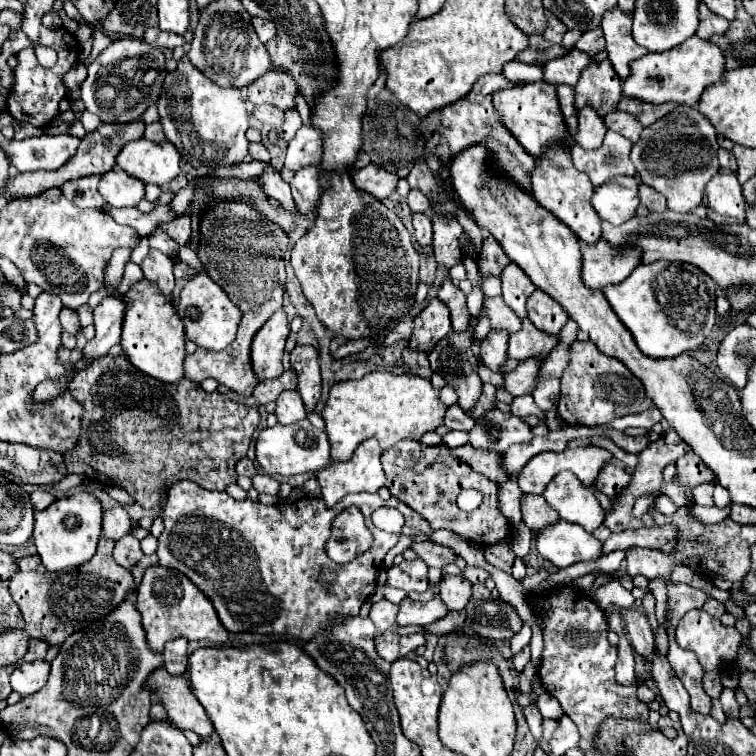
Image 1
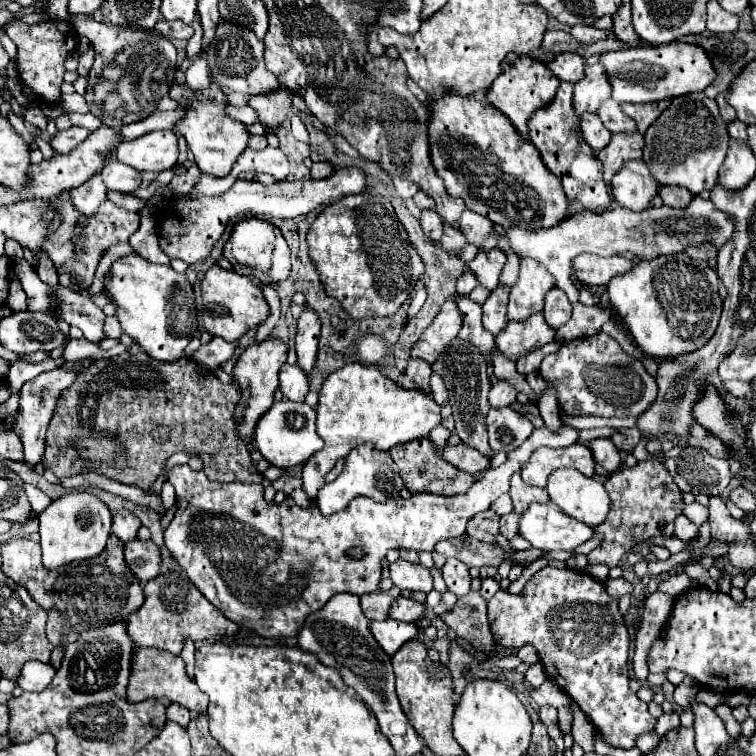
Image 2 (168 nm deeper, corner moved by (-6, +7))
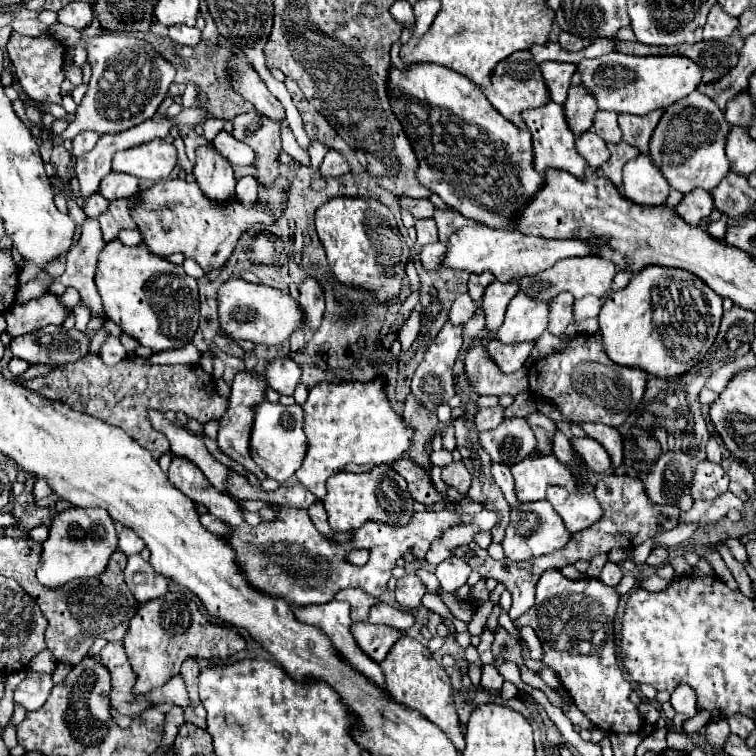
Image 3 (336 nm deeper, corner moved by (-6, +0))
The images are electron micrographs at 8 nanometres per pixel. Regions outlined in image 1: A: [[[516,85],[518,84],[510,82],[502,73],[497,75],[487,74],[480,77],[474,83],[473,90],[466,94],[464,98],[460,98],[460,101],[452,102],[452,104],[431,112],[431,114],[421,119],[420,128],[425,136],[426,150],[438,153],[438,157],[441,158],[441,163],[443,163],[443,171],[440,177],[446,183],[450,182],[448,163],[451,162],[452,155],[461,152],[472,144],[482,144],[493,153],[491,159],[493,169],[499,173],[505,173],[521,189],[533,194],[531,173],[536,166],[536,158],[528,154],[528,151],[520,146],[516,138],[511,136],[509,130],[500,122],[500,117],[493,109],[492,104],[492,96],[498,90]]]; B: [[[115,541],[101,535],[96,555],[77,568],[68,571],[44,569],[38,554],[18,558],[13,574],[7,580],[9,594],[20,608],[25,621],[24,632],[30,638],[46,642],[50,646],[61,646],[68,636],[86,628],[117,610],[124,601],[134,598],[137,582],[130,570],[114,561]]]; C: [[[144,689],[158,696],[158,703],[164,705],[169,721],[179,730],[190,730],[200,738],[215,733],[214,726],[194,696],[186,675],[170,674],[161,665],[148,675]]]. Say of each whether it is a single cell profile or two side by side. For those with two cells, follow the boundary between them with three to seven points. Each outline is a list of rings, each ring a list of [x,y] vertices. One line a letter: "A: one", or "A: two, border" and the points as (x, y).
A: one
B: one
C: one

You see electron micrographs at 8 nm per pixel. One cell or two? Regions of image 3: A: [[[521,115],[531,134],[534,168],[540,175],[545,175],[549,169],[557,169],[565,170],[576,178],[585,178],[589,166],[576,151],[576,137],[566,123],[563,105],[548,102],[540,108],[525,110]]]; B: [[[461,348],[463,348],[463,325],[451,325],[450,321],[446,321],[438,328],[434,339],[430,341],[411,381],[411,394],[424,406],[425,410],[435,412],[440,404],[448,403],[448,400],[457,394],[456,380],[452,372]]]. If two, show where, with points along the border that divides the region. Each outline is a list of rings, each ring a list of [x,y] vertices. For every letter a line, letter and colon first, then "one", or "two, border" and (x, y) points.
A: one
B: one

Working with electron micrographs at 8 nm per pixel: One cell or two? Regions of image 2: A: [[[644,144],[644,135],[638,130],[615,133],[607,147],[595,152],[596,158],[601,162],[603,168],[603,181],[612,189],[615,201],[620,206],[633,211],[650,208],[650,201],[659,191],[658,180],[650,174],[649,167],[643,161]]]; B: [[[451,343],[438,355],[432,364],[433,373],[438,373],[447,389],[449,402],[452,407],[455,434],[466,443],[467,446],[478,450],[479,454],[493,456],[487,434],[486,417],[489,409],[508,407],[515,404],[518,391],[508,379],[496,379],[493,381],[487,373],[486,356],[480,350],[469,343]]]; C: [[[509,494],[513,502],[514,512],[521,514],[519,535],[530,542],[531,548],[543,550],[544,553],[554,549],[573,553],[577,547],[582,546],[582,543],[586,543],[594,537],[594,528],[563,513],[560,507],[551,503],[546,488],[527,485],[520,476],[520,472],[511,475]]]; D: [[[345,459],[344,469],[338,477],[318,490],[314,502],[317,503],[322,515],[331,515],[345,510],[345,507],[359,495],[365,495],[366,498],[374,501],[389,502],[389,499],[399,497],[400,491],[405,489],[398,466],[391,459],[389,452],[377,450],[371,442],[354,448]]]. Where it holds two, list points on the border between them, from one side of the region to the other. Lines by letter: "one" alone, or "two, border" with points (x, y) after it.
A: two, border (642, 160), (628, 160), (612, 177), (609, 185)
B: two, border (494, 381), (488, 389), (487, 395), (490, 408)
C: two, border (550, 502), (533, 503), (520, 513)
D: one

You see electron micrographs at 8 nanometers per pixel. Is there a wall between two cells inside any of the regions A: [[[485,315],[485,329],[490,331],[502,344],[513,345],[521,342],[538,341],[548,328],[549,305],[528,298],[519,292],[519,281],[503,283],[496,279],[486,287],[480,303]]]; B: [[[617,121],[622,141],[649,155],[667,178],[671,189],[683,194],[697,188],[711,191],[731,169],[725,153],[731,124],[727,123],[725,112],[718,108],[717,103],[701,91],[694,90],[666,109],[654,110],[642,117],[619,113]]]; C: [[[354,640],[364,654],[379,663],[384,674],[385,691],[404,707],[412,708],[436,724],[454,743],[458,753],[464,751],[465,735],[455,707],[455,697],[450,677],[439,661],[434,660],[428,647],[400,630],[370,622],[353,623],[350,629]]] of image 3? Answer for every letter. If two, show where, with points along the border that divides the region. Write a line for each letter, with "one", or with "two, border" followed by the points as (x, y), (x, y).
A: two, border (519, 293), (507, 305), (503, 321), (494, 334)
B: two, border (663, 109), (651, 133), (648, 145), (649, 154)
C: two, border (403, 635), (389, 648), (386, 656), (378, 662)

